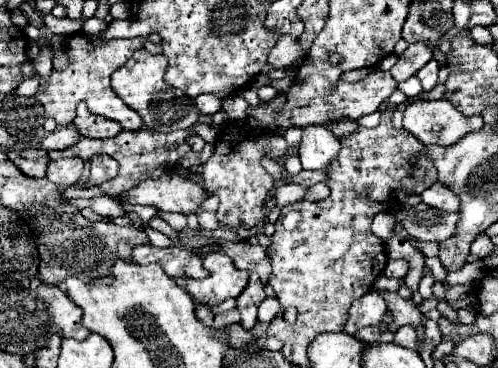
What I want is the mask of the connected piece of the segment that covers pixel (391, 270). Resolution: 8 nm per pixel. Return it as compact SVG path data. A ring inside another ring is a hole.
M388 260L384 268L386 278L404 278L408 272L408 262L406 260Z

